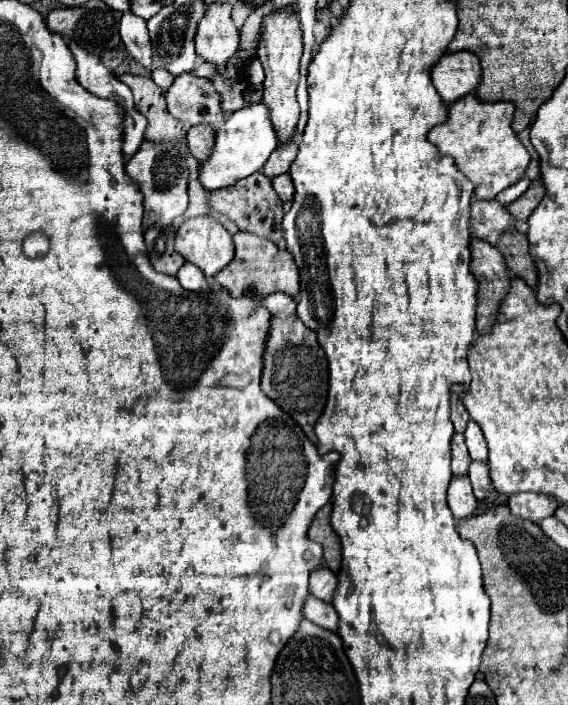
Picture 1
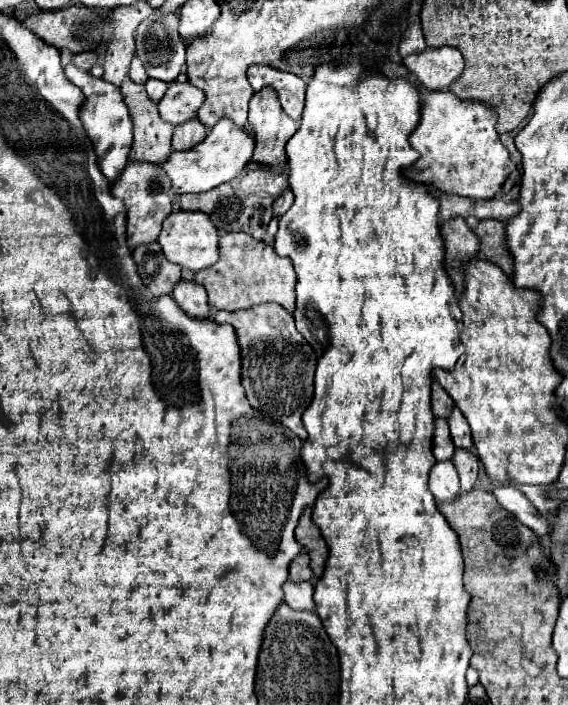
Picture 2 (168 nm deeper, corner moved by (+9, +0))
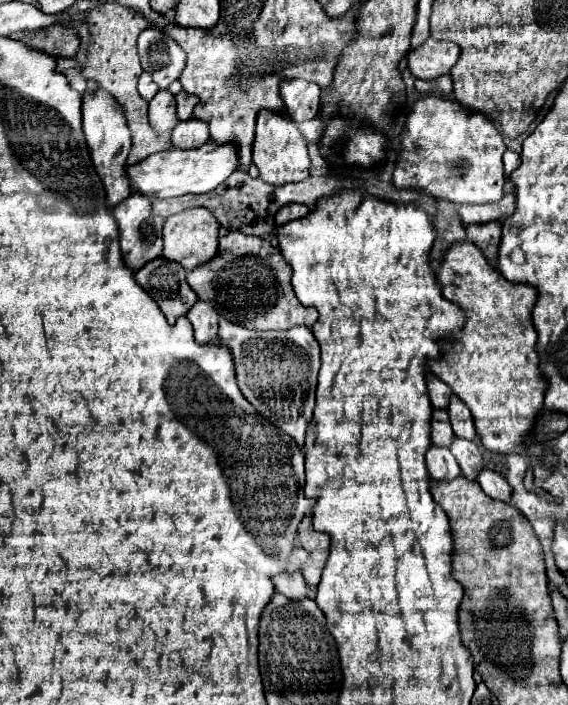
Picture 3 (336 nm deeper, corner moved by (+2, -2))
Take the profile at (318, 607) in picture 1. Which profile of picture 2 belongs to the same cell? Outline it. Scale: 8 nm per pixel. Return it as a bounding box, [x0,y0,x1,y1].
[284,583,314,611]

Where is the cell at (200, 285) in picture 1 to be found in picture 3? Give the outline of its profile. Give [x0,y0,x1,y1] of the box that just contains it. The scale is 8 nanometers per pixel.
[187,301,219,345]

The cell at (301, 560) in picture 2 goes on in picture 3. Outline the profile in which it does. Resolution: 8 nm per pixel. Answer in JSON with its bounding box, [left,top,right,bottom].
[287,547,307,573]

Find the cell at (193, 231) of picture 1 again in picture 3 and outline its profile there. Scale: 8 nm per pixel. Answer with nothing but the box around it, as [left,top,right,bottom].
[163,207,219,271]

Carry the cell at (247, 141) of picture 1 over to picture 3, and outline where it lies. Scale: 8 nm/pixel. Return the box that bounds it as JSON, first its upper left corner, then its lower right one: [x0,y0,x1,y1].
[127,141,237,199]

